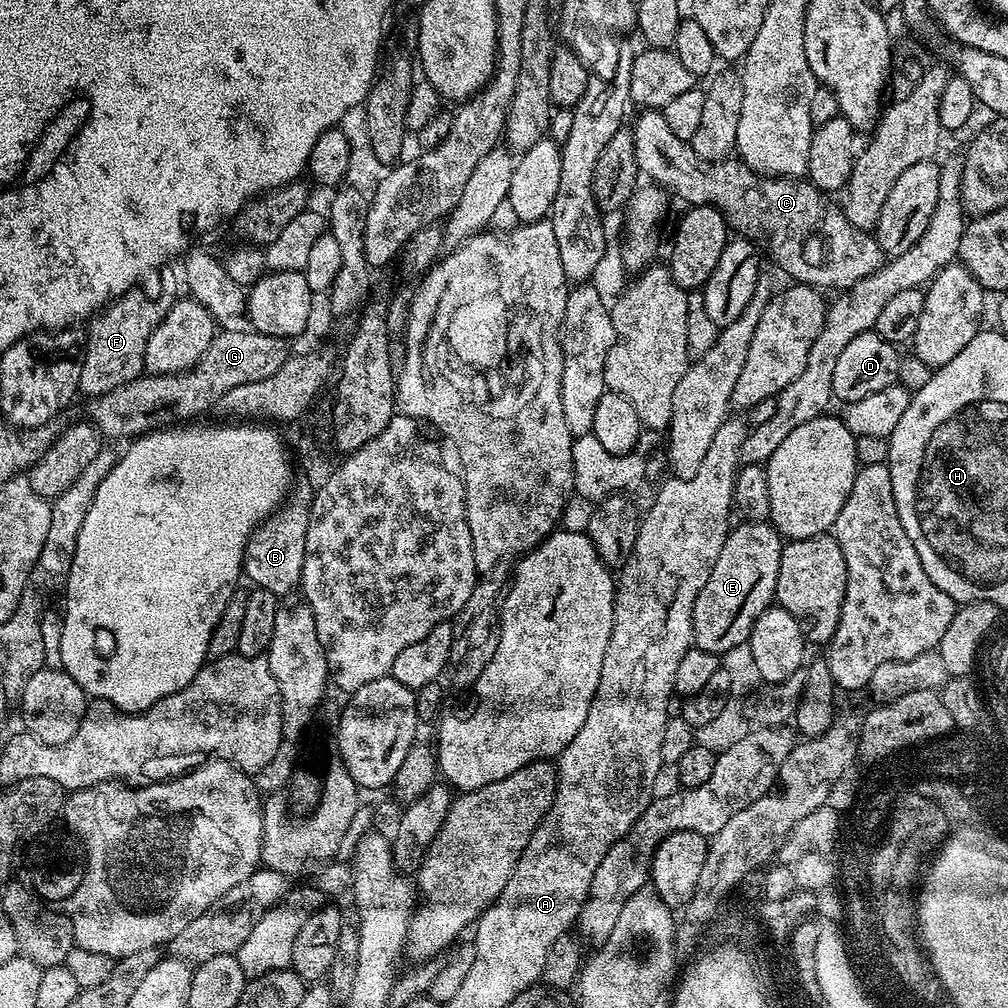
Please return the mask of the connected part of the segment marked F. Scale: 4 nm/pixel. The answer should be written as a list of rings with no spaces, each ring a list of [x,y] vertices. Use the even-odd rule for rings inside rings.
[[[161,283],[156,296],[148,304],[138,304],[121,316],[94,322],[87,329],[87,347],[83,349],[80,362],[80,392],[86,394],[85,397],[101,396],[110,390],[118,390],[118,386],[126,386],[128,382],[145,375],[144,359],[150,336],[158,325],[167,322],[178,312],[176,288],[168,283]]]

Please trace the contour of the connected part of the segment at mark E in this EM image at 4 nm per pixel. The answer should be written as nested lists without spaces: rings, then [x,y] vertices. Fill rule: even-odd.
[[[747,522],[740,523],[741,525],[736,528],[733,527],[728,534],[727,539],[724,540],[722,550],[719,551],[718,558],[715,560],[714,566],[711,568],[710,578],[707,580],[705,586],[699,591],[698,598],[694,602],[694,610],[691,612],[691,628],[693,645],[704,650],[706,653],[714,653],[722,656],[730,650],[730,648],[747,641],[751,637],[753,626],[756,624],[756,620],[765,611],[769,604],[775,599],[777,578],[778,578],[778,567],[781,565],[781,550],[784,545],[783,537],[771,523],[767,524],[750,524]]]

